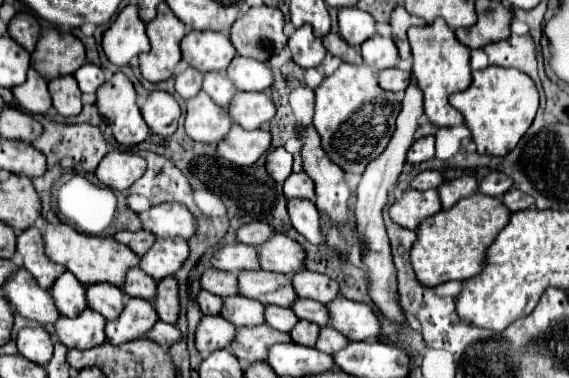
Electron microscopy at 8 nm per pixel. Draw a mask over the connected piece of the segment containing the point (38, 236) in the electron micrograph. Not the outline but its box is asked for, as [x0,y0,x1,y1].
[17,227,65,289]

